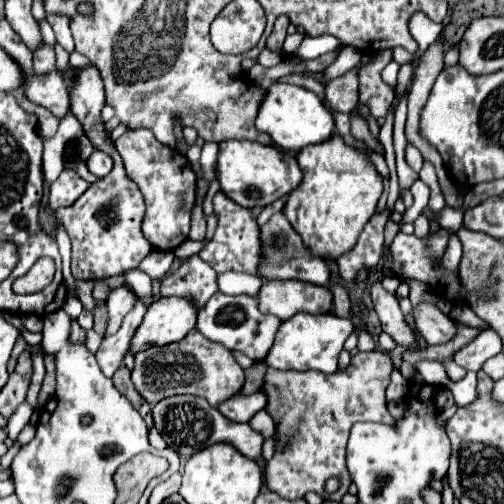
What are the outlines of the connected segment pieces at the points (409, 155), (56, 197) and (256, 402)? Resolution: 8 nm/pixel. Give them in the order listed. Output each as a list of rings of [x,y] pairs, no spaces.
[[[412,144],[406,146],[406,162],[408,162],[408,166],[410,166],[414,172],[420,172],[424,160],[422,160],[420,152],[418,152]]]
[[[64,170],[60,178],[48,186],[48,206],[52,210],[72,206],[88,188],[88,182],[74,170]]]
[[[256,392],[250,396],[236,394],[218,406],[220,414],[224,414],[232,422],[248,422],[258,410],[264,410],[264,408],[266,408],[266,394],[264,392]]]

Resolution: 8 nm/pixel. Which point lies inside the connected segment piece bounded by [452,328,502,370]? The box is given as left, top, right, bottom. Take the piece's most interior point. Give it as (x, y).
(487, 344)

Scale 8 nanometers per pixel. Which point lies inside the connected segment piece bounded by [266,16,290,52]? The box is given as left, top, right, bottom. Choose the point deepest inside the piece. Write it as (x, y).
(276, 39)

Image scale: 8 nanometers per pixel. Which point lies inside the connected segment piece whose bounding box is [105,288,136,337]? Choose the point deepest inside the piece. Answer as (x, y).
(120, 302)

